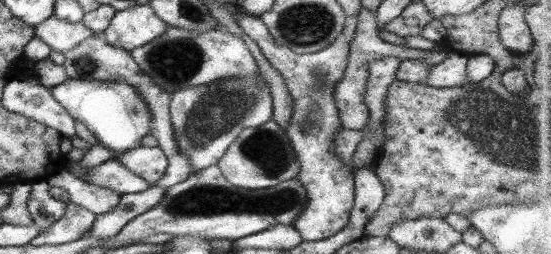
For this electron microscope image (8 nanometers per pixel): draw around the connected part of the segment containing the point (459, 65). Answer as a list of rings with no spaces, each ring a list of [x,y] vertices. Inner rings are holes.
[[[448,52],[444,60],[428,70],[426,85],[432,88],[452,88],[465,84],[467,56]]]

